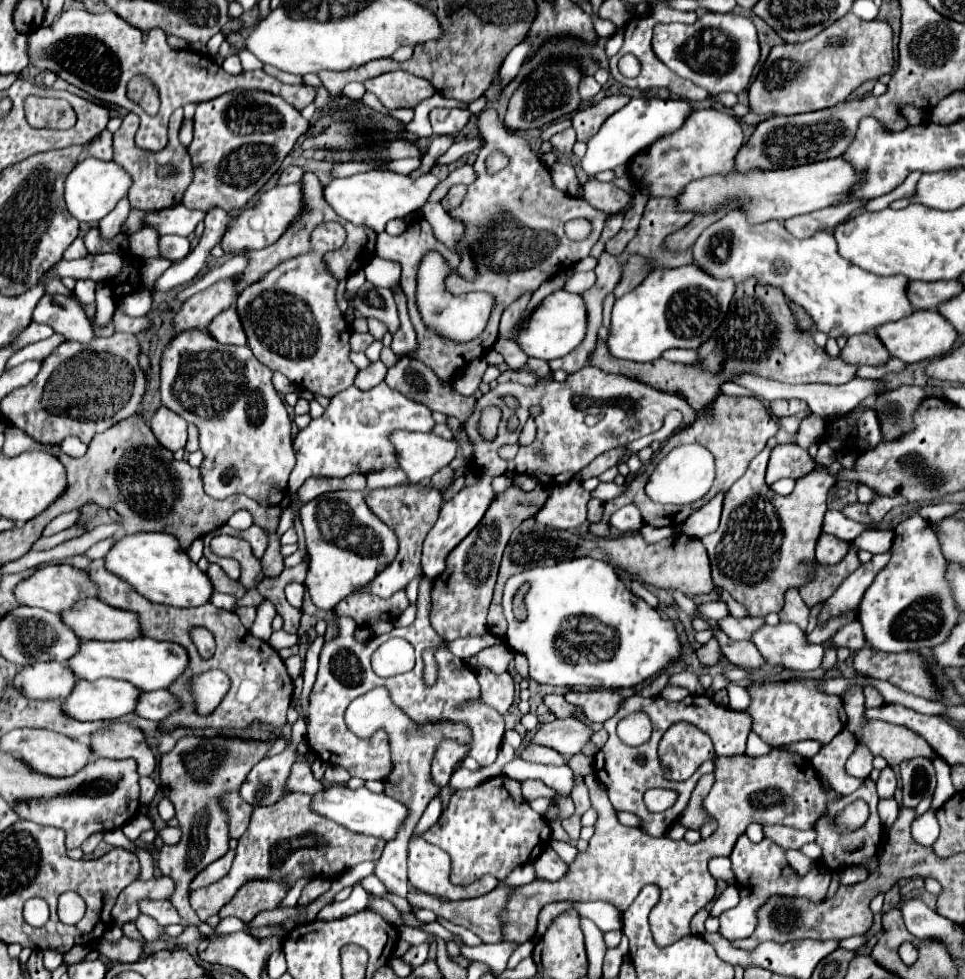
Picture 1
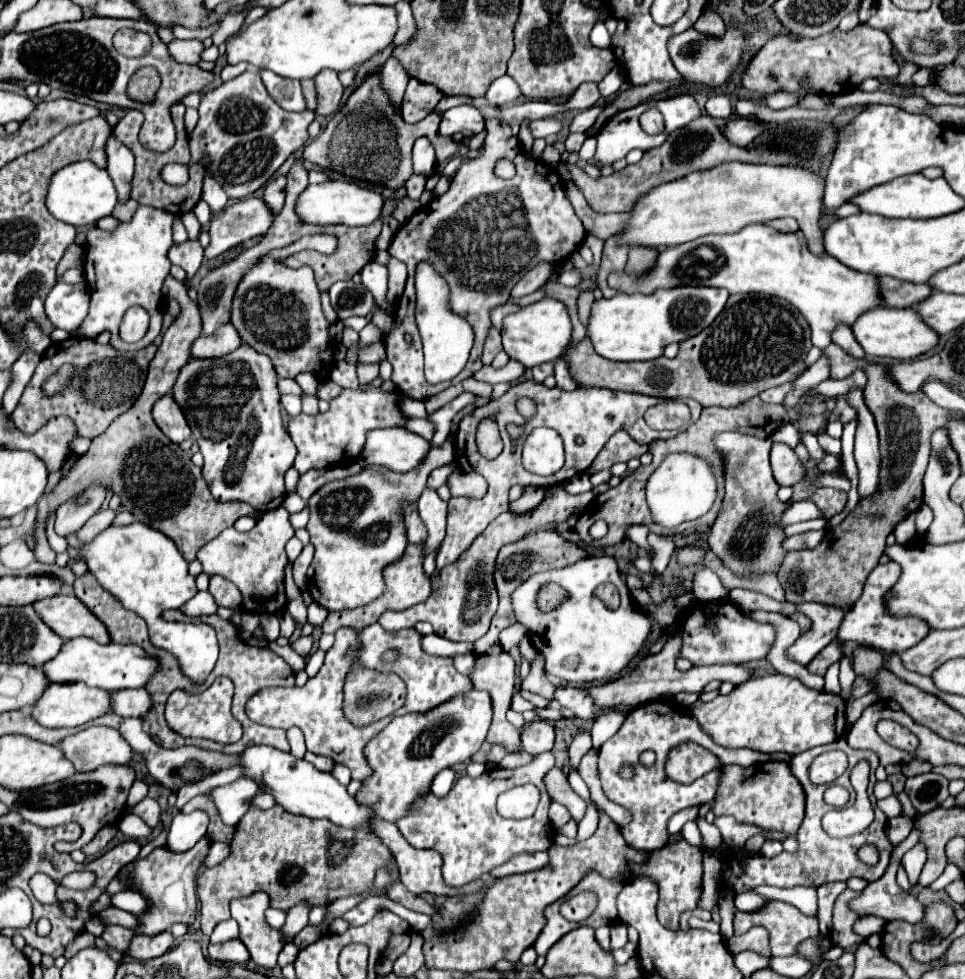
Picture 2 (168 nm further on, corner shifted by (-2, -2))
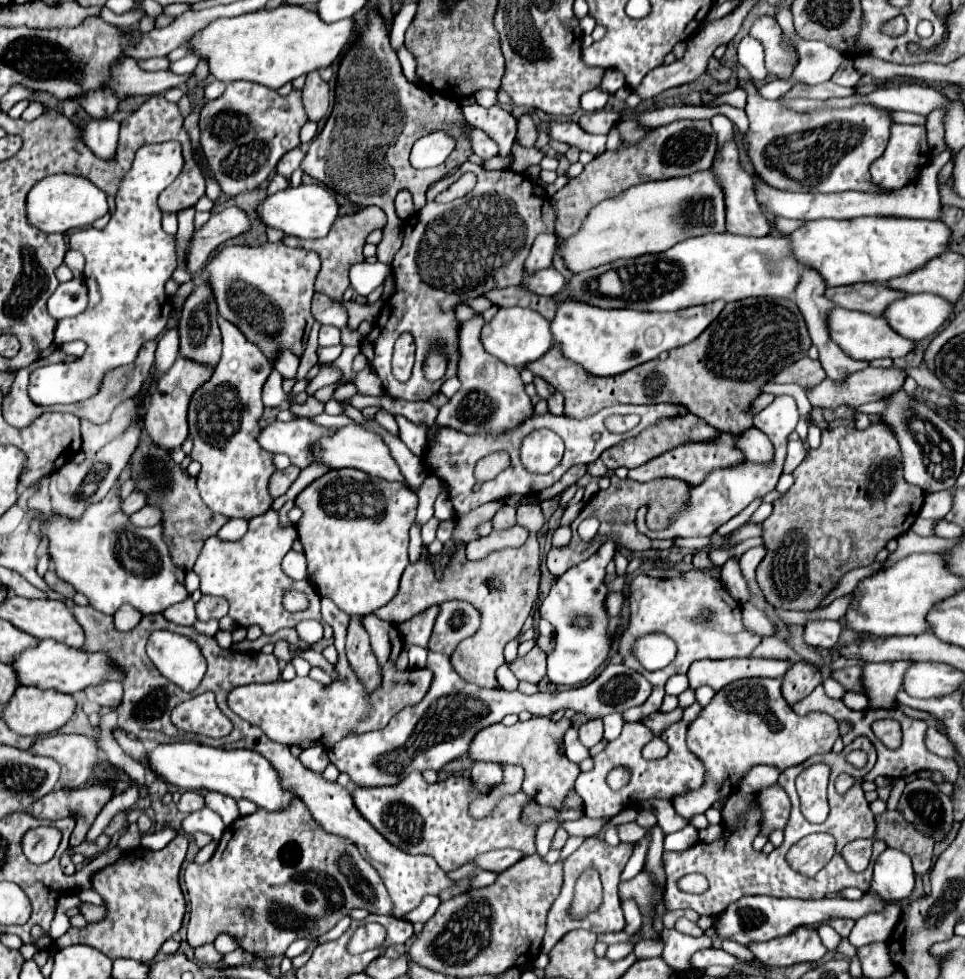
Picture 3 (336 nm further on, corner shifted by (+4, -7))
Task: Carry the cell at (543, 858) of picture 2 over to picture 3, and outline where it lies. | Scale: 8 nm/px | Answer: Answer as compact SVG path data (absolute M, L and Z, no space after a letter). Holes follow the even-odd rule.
M490 850L480 856L476 856L472 862L480 866L482 870L492 870L492 872L504 872L506 868L514 866L524 854L518 850Z

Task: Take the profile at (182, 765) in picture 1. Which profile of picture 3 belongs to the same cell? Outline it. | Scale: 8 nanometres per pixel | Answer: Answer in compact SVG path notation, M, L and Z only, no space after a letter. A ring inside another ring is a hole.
M178 834L166 848L156 852L138 846L116 862L94 872L92 888L102 896L106 916L98 922L88 922L84 928L70 926L70 930L56 940L56 948L86 944L98 948L110 960L154 960L154 956L160 952L160 946L182 926L186 904L178 884L178 874L188 850L188 842L190 840L186 834Z

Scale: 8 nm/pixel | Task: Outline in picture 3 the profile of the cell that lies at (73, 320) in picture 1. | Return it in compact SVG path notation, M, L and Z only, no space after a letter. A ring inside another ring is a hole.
M74 278L70 282L64 282L56 288L56 292L48 300L48 312L60 320L66 316L78 316L84 312L88 304L88 290L84 280Z

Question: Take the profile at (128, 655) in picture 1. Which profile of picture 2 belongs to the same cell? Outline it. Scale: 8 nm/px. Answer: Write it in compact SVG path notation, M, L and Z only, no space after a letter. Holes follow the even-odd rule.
M88 637L66 641L64 647L60 649L60 655L56 655L56 659L52 659L44 665L46 675L54 683L82 681L88 687L104 687L108 691L146 687L146 683L152 679L152 675L156 675L158 669L160 667L156 663L156 659L148 657L144 653L144 649L138 645L118 645L118 643L100 645Z

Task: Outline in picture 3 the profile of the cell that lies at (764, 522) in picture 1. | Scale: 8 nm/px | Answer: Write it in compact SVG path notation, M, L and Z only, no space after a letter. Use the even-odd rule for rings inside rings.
M722 434L714 442L684 444L684 446L678 446L678 448L654 458L654 460L648 460L646 464L642 464L638 468L632 468L628 472L628 478L636 480L636 482L650 482L650 480L656 480L656 478L678 478L678 480L688 478L688 482L700 482L702 476L706 476L706 472L710 472L714 468L726 468L726 466L738 464L742 460L744 460L742 452L738 452L738 448L734 448L734 436Z

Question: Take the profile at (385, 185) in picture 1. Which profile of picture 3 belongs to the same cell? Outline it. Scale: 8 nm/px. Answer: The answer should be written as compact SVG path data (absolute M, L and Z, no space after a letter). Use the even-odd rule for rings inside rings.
M300 184L298 188L290 186L286 190L280 190L272 196L266 196L258 208L258 220L268 228L278 228L286 236L296 238L324 238L332 226L332 222L338 218L338 204L322 184Z

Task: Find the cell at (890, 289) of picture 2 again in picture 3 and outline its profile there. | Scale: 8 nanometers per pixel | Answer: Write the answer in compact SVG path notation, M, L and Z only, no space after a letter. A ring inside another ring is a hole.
M864 282L864 284L852 284L852 286L826 288L824 296L840 308L880 316L884 312L886 304L894 302L894 298L902 298L904 294L890 290L884 284Z

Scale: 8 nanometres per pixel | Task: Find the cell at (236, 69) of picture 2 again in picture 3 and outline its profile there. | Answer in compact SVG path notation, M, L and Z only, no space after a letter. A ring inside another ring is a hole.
M214 80L214 82L212 82L212 84L208 84L208 86L206 86L206 90L204 90L204 96L206 96L206 100L216 100L218 96L222 96L224 88L226 88L226 84L224 84L224 82L218 82L218 80Z

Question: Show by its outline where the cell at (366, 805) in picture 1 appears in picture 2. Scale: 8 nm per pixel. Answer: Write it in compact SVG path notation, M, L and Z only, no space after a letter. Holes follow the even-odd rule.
M254 745L242 753L242 765L246 767L246 777L256 779L266 793L272 793L276 803L286 811L296 815L306 815L312 819L328 819L346 829L372 829L374 809L352 797L344 785L340 785L330 773L318 771L304 759L296 759L290 753L278 751L268 745Z

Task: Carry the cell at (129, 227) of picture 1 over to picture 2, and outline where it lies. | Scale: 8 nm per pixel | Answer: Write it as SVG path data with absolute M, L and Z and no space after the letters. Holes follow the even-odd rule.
M130 199L128 203L120 203L120 205L114 209L114 217L118 217L120 221L130 221L136 209L138 209L138 203L136 203L134 199Z

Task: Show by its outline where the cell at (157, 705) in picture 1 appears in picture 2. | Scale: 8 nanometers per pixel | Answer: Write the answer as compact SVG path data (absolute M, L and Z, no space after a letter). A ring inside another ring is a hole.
M124 689L112 693L112 711L120 717L144 717L152 709L152 697L146 689Z

